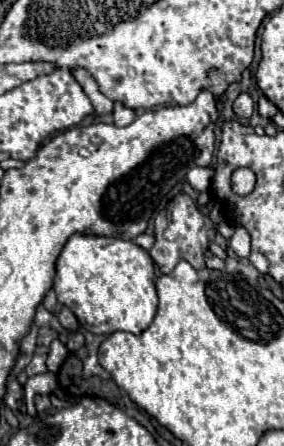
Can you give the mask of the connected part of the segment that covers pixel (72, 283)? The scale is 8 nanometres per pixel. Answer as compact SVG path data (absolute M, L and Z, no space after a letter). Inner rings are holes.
M73 234L57 258L53 290L57 294L57 300L77 316L79 324L85 330L105 336L119 330L141 334L153 322L157 312L157 292L153 278L155 278L155 264L153 260L149 260L149 252L137 246L135 242L121 238L107 238L107 236Z

